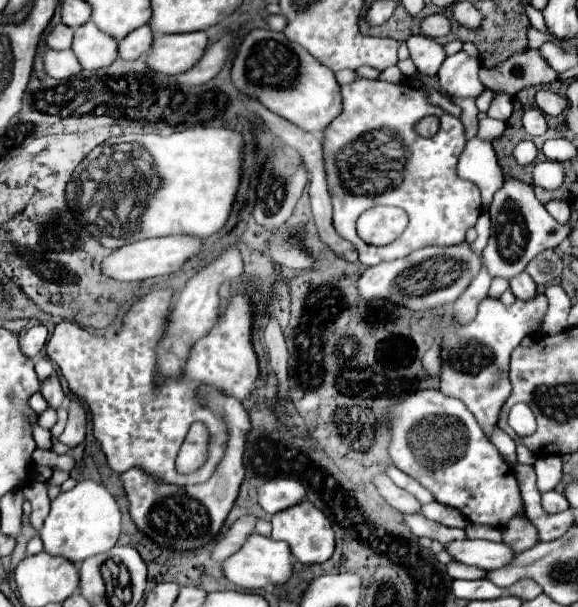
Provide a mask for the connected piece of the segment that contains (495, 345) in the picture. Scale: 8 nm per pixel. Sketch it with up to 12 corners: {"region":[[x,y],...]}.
{"region":[[547,297],[485,299],[441,323],[441,393],[493,435],[511,395],[509,355],[541,327]]}

